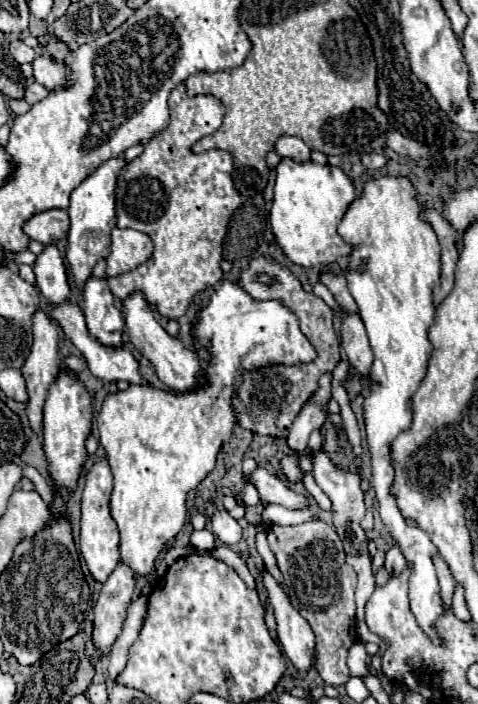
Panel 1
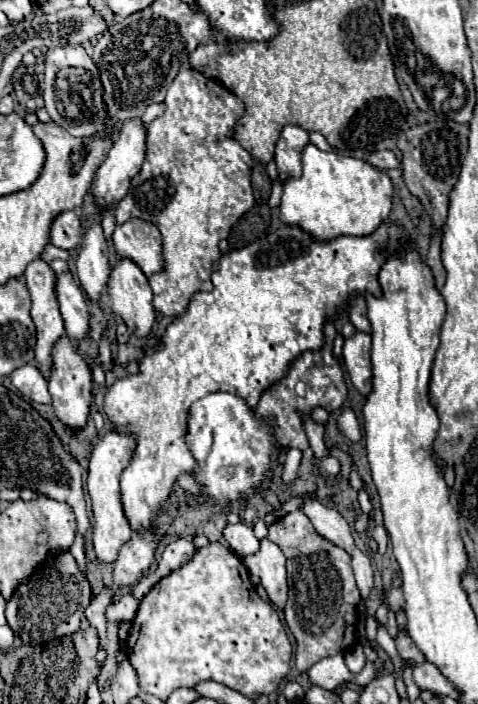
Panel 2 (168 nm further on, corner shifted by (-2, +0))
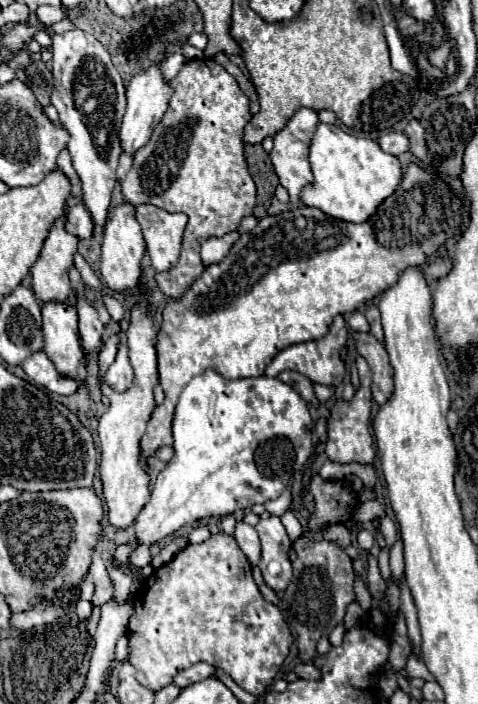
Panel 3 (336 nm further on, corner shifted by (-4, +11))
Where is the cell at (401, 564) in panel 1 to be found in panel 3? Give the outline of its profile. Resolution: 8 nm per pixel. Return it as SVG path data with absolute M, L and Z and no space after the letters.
M298 663L298 665L294 667L294 671L296 671L296 675L302 677L302 679L318 679L318 677L320 677L318 669L316 669L312 663Z

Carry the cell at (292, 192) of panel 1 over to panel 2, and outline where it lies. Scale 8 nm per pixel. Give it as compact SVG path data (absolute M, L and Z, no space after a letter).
M308 144L302 152L302 176L284 182L280 220L302 228L316 242L328 242L338 236L368 236L388 218L392 194L390 178L364 160L322 152Z

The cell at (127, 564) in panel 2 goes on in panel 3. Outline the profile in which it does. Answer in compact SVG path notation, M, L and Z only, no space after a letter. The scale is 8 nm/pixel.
M214 369L196 375L180 393L172 421L174 455L158 473L152 487L152 497L136 517L136 541L160 543L180 527L206 517L224 517L238 509L266 503L288 487L290 479L304 467L312 455L314 419L308 403L288 383L272 377L256 379L226 379Z

